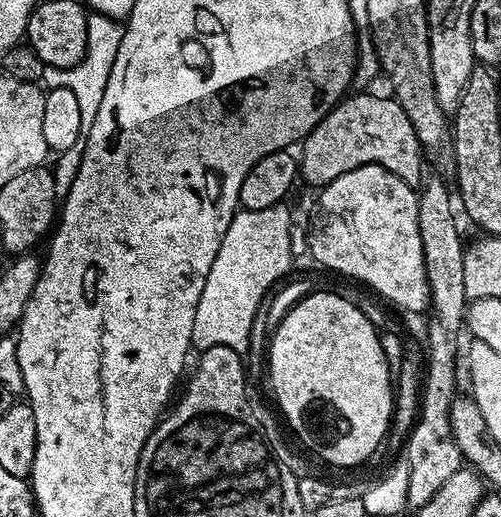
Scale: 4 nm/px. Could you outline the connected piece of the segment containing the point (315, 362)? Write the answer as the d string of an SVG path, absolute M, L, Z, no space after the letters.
M310 292L301 298L286 314L282 317L282 322L278 325L278 330L274 333L274 338L270 341L270 377L268 384L276 387L276 396L282 397L282 405L286 413L290 413L292 428L298 429L301 437L306 437L310 445L314 445L317 453L326 453L330 461L358 461L358 457L366 459L366 453L374 449L374 441L383 444L390 429L390 419L393 415L394 390L389 379L388 360L385 358L384 348L381 347L379 330L376 325L365 317L364 312L359 307L354 307L348 303L347 299L340 295Z

